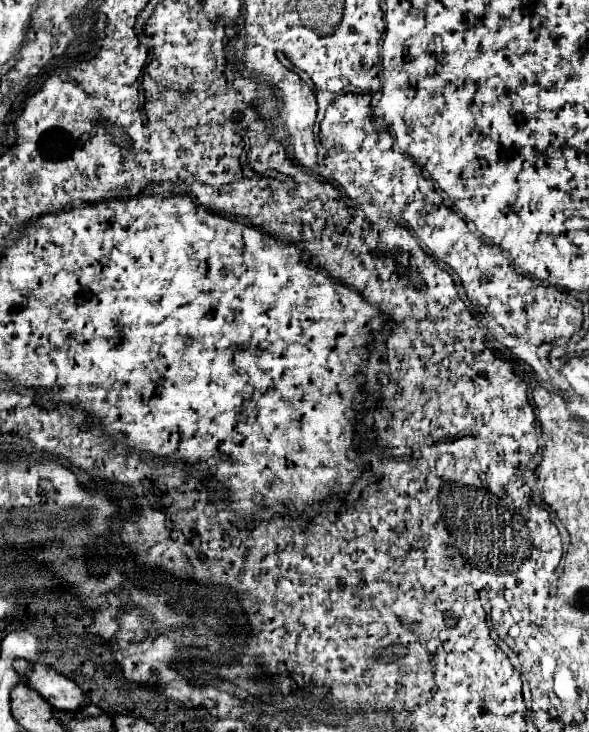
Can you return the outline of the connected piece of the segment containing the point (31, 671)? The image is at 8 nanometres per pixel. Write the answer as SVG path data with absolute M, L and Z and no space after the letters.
M16 660L14 668L18 676L22 676L26 686L40 692L40 696L44 696L44 700L48 700L56 710L76 712L76 708L82 708L90 702L88 696L82 694L82 690L76 686L76 682L58 674L44 662L32 664L28 660Z

